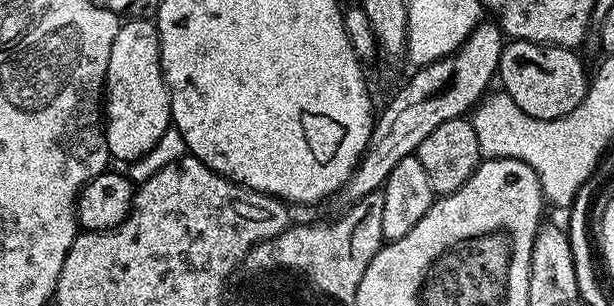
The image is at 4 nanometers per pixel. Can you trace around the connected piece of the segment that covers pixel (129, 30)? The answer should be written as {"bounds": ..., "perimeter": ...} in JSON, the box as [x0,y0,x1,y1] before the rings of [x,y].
{"bounds":[104,19,171,162],"perimeter":[[[127,19],[119,27],[116,42],[112,42],[112,54],[108,58],[108,70],[106,71],[104,131],[111,157],[115,161],[129,162],[148,154],[148,150],[156,146],[160,134],[164,134],[164,130],[171,127],[171,124],[170,92],[166,89],[166,79],[162,73],[158,25],[154,20]]]}

